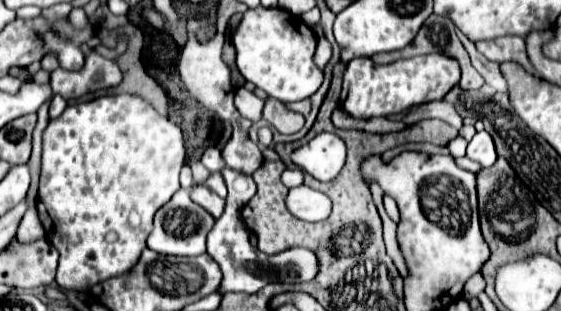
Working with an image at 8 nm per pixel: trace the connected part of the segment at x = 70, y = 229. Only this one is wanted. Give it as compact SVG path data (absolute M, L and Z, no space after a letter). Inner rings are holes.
M107 95L69 105L57 119L51 119L43 131L37 213L47 239L59 251L57 285L63 289L87 291L109 277L131 271L153 231L155 211L179 189L179 171L183 165L185 143L181 129L137 95ZM107 233L115 233L117 241L105 241Z

